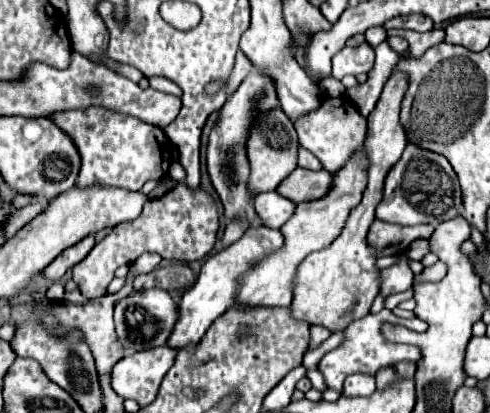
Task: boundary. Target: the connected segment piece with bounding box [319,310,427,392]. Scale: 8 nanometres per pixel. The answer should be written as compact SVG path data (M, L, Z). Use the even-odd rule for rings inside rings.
M381 310L379 314L367 314L363 320L357 320L355 324L351 324L345 332L345 342L325 354L325 358L319 362L319 370L323 372L325 380L327 380L327 386L335 388L341 392L343 388L343 380L349 376L349 374L355 374L355 372L362 372L369 374L373 377L376 376L376 373L381 370L381 368L387 368L387 366L395 366L403 360L411 360L411 362L417 362L421 358L421 350L413 344L395 344L395 342L389 342L383 338L381 334L381 326L383 324L395 324L395 326L405 326L413 332L425 332L427 330L427 322L419 320L419 318L411 318L411 320L403 320L403 318L397 318L391 310Z

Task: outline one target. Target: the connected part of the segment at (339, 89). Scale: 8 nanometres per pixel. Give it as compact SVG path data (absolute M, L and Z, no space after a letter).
M333 76L325 78L323 84L319 84L319 88L321 88L321 92L323 92L325 96L339 96L339 94L345 94L345 86L343 86L339 80L335 80Z

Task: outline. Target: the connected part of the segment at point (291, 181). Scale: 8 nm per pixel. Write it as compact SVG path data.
M295 168L279 186L277 192L283 198L289 198L291 202L303 202L303 200L317 200L319 196L327 194L327 188L331 184L331 174L327 170L303 170Z

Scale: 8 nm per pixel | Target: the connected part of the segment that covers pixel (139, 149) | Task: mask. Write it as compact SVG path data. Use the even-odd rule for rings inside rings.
M89 106L85 110L63 110L49 114L49 118L71 136L79 156L81 172L79 186L119 186L139 190L149 180L159 180L167 174L171 164L171 144L161 128L155 128L135 116L113 112L103 106ZM157 134L157 144L155 144Z

